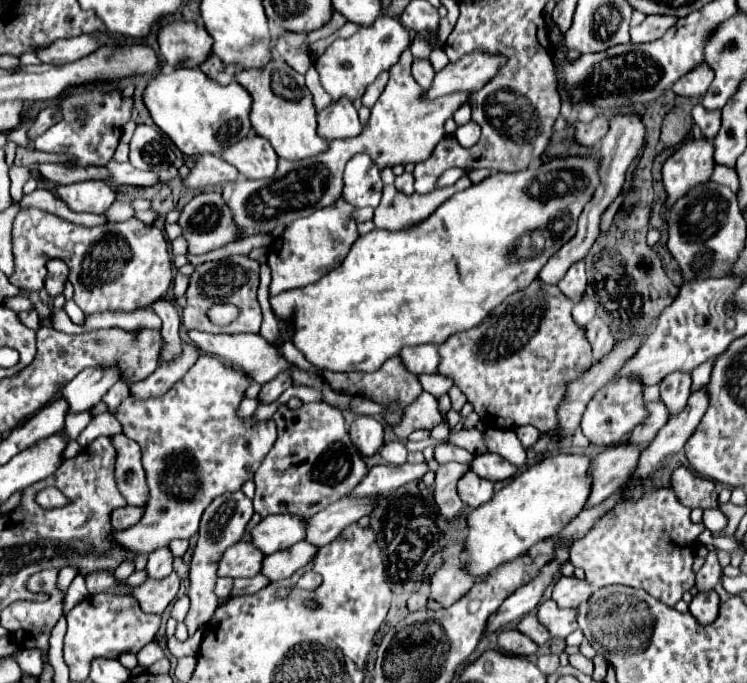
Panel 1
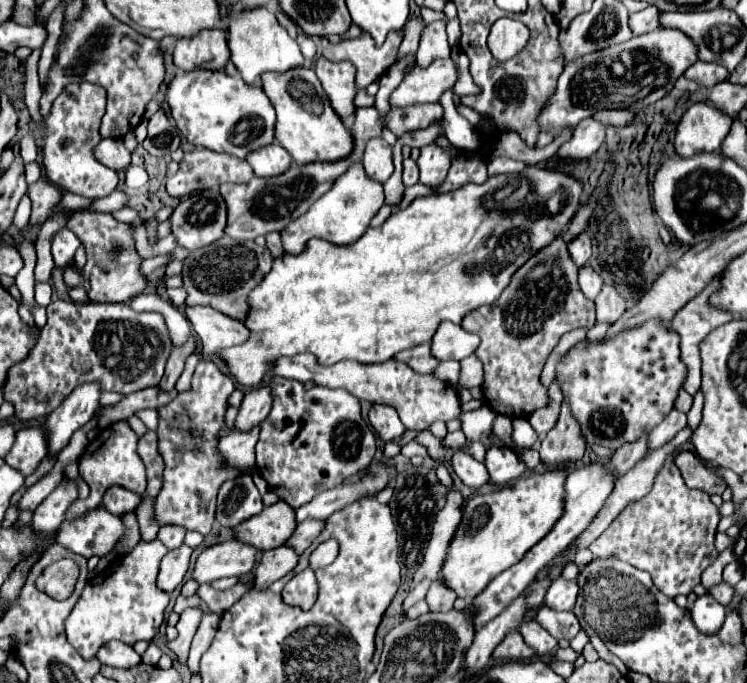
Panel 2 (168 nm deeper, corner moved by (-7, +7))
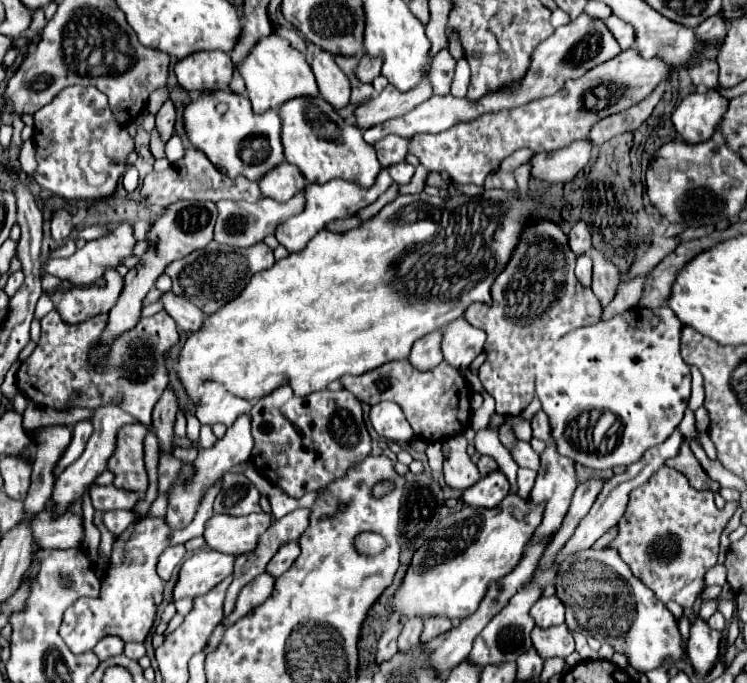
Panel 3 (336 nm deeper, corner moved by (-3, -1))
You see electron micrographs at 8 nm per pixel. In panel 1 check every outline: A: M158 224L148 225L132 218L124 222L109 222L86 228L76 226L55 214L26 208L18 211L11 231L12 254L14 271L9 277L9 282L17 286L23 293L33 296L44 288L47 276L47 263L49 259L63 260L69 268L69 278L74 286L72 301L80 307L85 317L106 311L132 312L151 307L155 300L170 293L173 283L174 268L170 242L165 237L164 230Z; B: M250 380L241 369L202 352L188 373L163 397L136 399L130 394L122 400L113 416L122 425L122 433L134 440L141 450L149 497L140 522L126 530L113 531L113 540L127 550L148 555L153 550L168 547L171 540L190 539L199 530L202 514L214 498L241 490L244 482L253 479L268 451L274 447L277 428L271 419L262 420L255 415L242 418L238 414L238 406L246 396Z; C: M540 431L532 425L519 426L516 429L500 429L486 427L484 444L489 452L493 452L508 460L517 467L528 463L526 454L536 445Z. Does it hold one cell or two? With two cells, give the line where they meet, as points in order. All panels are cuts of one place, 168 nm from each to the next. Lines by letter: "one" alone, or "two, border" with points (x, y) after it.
A: one
B: one
C: two, border (514, 429), (513, 432), (528, 451)

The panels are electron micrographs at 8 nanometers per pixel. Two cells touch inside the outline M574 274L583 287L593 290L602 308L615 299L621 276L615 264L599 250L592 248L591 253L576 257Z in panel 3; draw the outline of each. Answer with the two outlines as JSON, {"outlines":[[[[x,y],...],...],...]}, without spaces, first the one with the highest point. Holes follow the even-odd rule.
{"outlines":[[[[592,248],[590,256],[592,257],[593,270],[590,289],[593,290],[600,306],[604,308],[615,299],[618,285],[621,282],[621,276],[619,276],[618,268],[615,264],[603,256],[599,250]]],[[[590,253],[576,257],[574,274],[583,287],[590,288],[593,278],[592,257]]]]}

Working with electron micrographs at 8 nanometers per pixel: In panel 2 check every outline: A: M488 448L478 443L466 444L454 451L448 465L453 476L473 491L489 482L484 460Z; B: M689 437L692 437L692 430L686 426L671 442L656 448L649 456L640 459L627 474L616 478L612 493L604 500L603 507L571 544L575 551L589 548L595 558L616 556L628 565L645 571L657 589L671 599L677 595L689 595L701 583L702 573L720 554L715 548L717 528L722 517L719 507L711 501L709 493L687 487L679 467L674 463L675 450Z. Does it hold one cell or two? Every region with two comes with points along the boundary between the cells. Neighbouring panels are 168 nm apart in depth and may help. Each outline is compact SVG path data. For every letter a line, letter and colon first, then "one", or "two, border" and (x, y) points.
A: two, border (459, 448), (465, 450), (476, 460), (483, 462)
B: two, border (672, 457), (669, 456), (662, 463), (648, 491), (627, 505), (587, 547)

